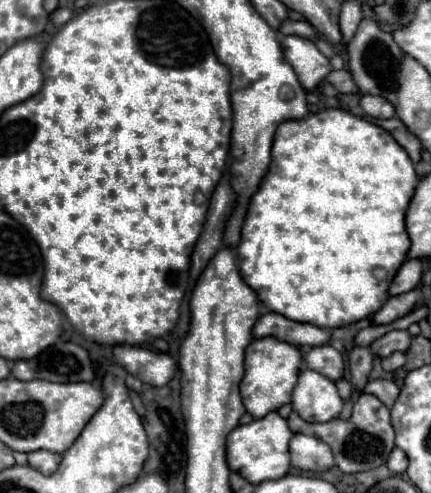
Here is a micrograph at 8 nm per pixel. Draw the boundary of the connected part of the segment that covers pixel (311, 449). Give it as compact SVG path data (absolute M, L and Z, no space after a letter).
M302 433L290 439L290 457L292 467L302 471L324 471L334 465L332 449L324 441Z

